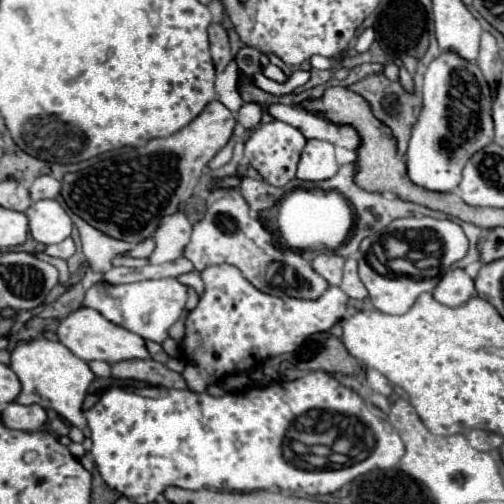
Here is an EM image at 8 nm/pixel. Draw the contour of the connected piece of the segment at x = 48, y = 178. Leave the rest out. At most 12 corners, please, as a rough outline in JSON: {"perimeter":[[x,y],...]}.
{"perimeter":[[40,175],[30,185],[32,201],[56,199],[62,183]]}

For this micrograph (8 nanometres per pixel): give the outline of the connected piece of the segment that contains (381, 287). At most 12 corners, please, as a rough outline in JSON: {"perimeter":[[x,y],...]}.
{"perimeter":[[364,259],[360,281],[372,305],[390,315],[406,313],[438,279],[388,279]]}

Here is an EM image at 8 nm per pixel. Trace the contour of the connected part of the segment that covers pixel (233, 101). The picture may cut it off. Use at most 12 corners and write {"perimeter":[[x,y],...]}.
{"perimeter":[[238,67],[216,75],[218,99],[236,113],[242,107]]}

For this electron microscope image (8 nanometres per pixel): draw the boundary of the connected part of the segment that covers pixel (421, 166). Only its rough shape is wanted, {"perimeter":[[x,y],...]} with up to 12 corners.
{"perimeter":[[442,51],[424,75],[408,177],[454,191],[494,141],[482,71]]}

